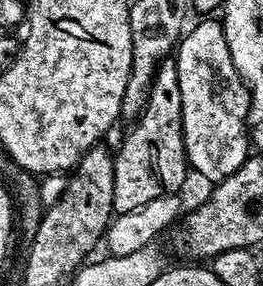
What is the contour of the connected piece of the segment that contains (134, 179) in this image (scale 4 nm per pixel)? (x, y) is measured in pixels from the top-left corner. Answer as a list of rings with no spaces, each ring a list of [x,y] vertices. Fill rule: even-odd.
[[[173,58],[163,61],[148,97],[148,105],[142,116],[133,120],[126,140],[114,155],[114,209],[115,212],[140,209],[156,197],[181,192],[182,182],[188,175],[184,133],[182,132],[182,106],[180,105],[180,73]]]

